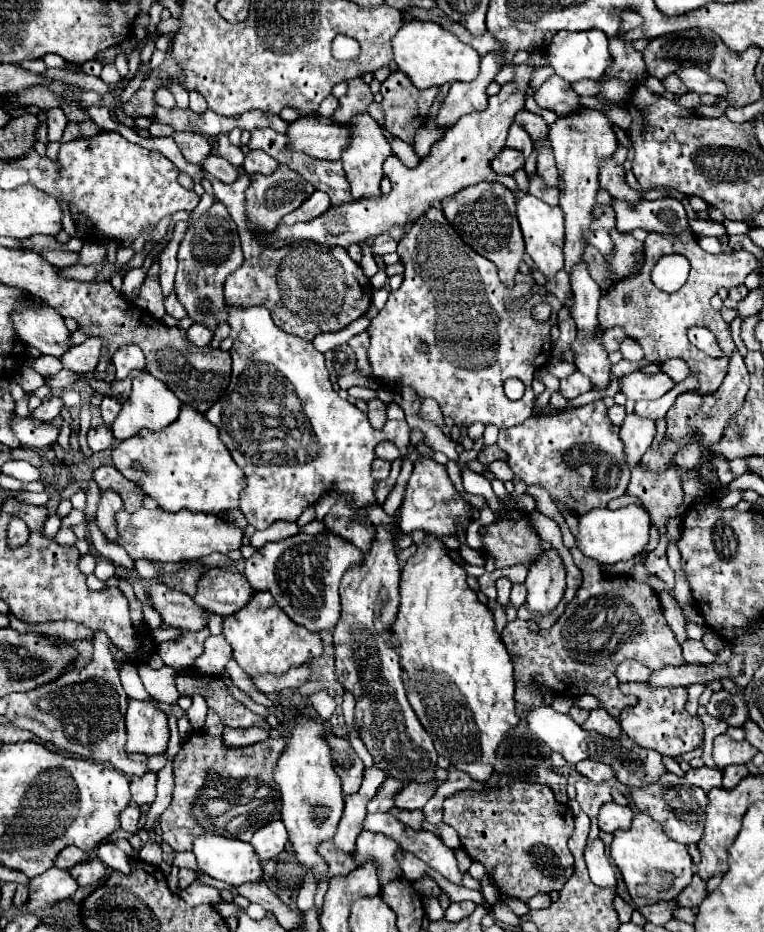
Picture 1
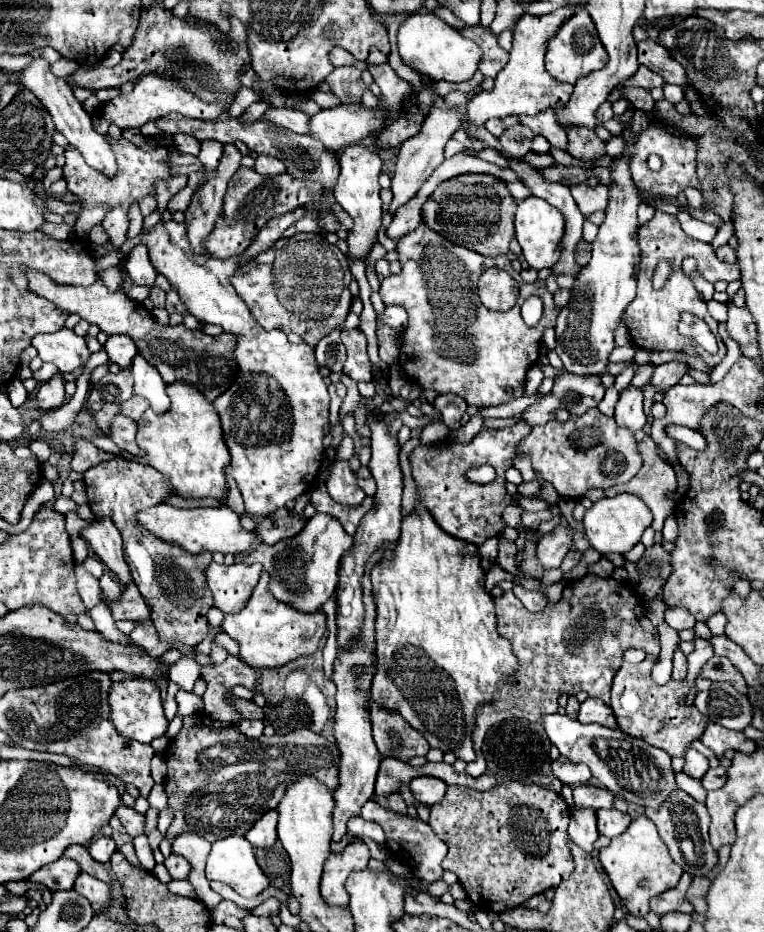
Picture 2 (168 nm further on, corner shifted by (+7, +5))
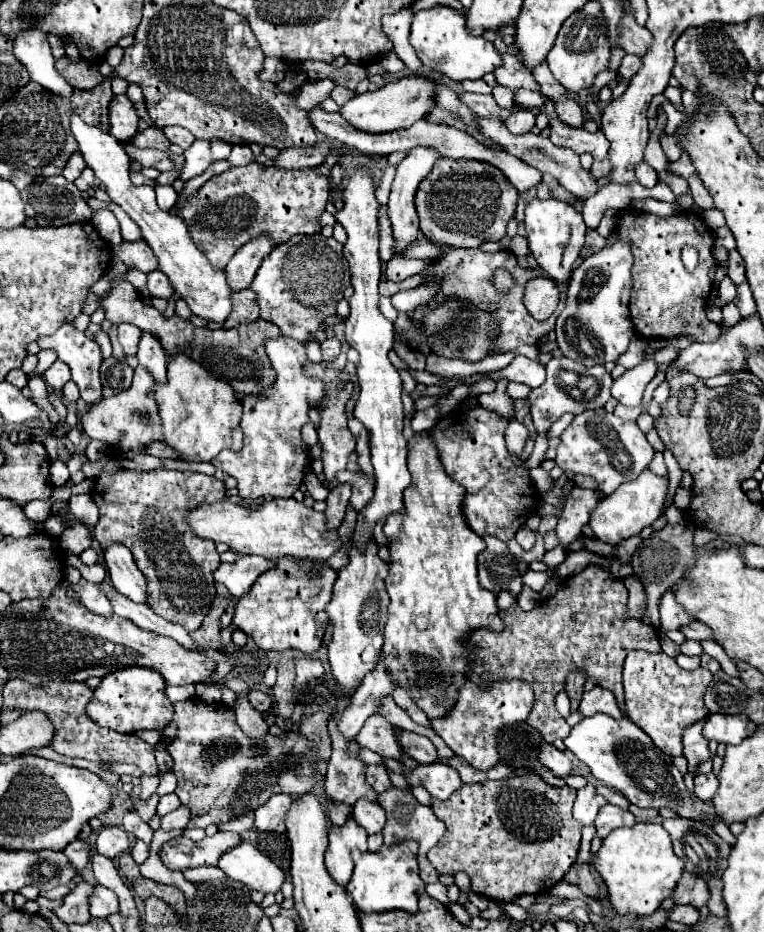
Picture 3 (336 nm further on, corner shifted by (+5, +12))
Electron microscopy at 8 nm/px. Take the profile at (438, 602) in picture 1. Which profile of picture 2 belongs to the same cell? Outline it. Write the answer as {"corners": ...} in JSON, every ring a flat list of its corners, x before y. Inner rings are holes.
{"corners":[[415,504,415,512,401,524,395,558,381,560,371,570,377,612,377,672,373,676,371,698,389,710,397,710,425,736,431,748,453,752,465,762,475,760,473,730,477,708,493,702,499,684,511,684,513,670,517,670,517,658,511,652,511,644,497,634,493,598,479,586,479,580,483,580,479,560,475,544,451,538,435,526,425,506]]}

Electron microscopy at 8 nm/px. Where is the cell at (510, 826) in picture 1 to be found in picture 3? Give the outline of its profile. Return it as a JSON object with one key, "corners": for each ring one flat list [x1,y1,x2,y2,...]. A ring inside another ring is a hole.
{"corners":[[527,773,521,777,509,777,501,781,485,781,463,785,449,799,431,799,431,809,445,823,445,835,437,843,427,859,437,869,437,873,455,875,465,871,471,879,471,889,479,895,495,899,499,903,509,903,523,893,547,893,555,883,559,883,569,867,577,859,581,841,581,823,573,823,571,807,575,801,575,789,571,787,551,787,539,775]]}

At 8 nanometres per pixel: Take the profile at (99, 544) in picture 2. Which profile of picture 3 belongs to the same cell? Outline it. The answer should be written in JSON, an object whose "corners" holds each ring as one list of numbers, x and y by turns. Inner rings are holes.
{"corners":[[115,543,105,551,105,565,113,587,135,603,147,605,147,579,133,561,127,547]]}

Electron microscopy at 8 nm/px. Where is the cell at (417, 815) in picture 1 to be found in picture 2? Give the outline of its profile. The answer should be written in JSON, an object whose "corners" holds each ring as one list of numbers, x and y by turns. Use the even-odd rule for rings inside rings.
{"corners":[[391,794,387,798,377,798,377,802,387,810,393,810,393,812,399,812,399,814,407,814,407,804,401,798,401,794]]}

